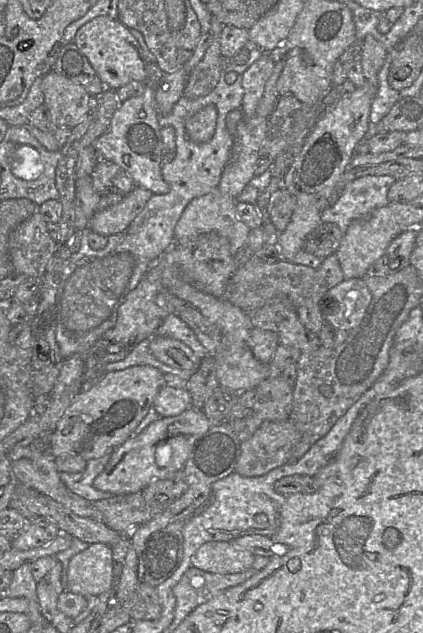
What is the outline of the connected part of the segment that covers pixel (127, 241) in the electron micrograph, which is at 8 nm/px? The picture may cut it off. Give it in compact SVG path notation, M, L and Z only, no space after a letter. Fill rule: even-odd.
M258 46L252 48L250 58L244 64L232 62L230 59L233 57L224 59L222 56L219 81L209 94L196 99L183 96L170 113L159 113L160 127L172 126L175 130L175 156L172 160L163 162L161 168L164 180L170 185L170 191L151 197L114 248L93 249L88 240L93 231L90 227L81 231L80 248L72 253L70 262L63 271L64 286L57 310L56 338L62 360L72 355L85 358L103 334L114 327L117 310L127 294L136 288L158 257L175 244L174 229L185 208L194 198L218 187L222 173L232 157L234 145L234 137L227 128L226 117L232 110L241 108L244 96L243 73L263 53ZM208 105L217 108L215 133L210 141L196 143L186 134L185 120Z

